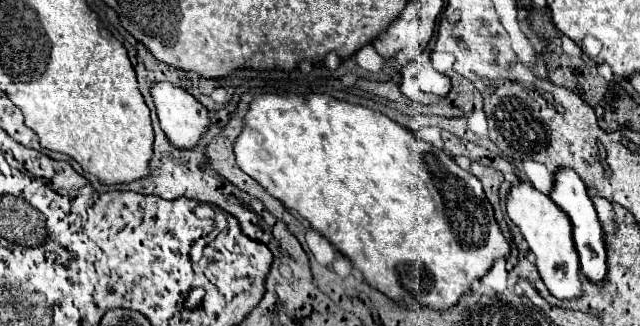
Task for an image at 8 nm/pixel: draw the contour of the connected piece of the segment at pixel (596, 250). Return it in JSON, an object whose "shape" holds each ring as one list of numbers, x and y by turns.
{"shape":[[559,169,555,173,555,185,551,191,551,199,561,207,561,211,565,211,571,219,573,225,573,241,575,241,575,249,579,253,579,263,581,263,581,271,583,275,593,283,603,287,605,283,605,275,607,275,607,251,605,251,605,243,603,243,603,231,601,231,601,223,597,219,597,211,593,207,593,201,587,195,587,187,585,183,571,171,571,169]]}

